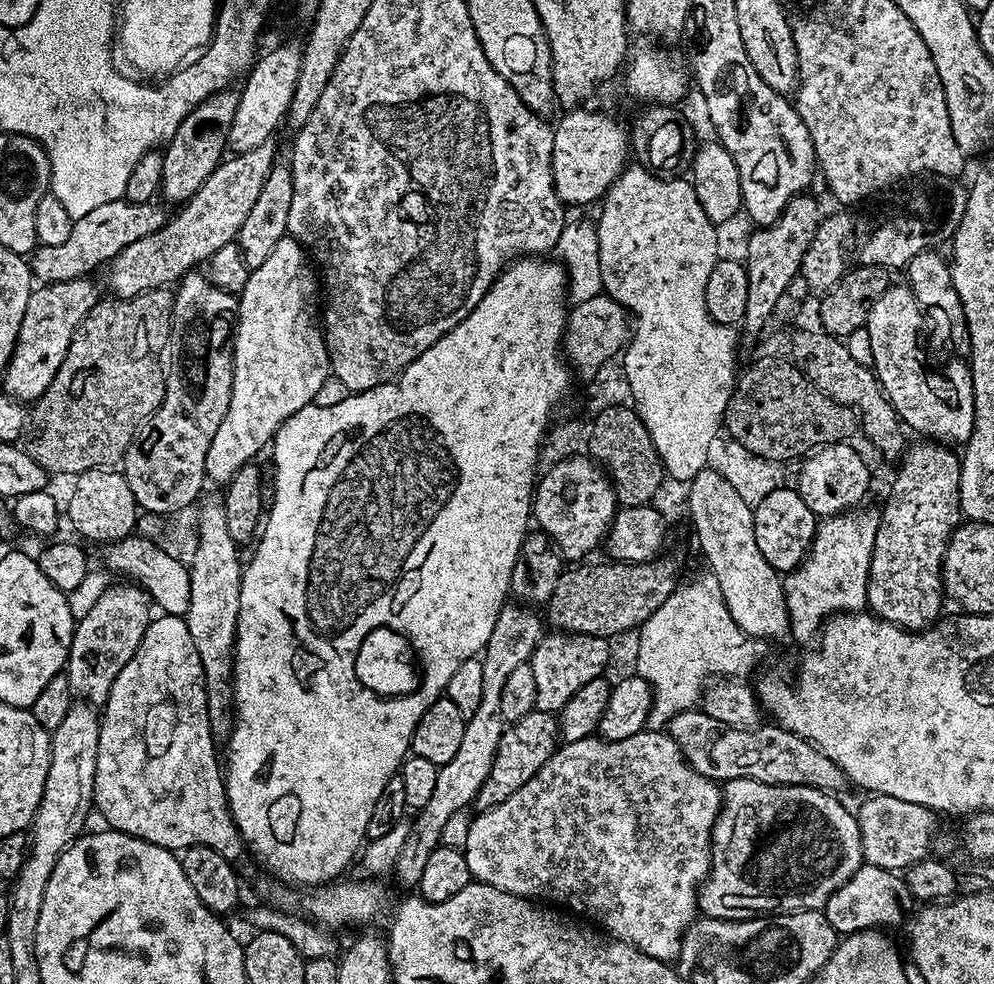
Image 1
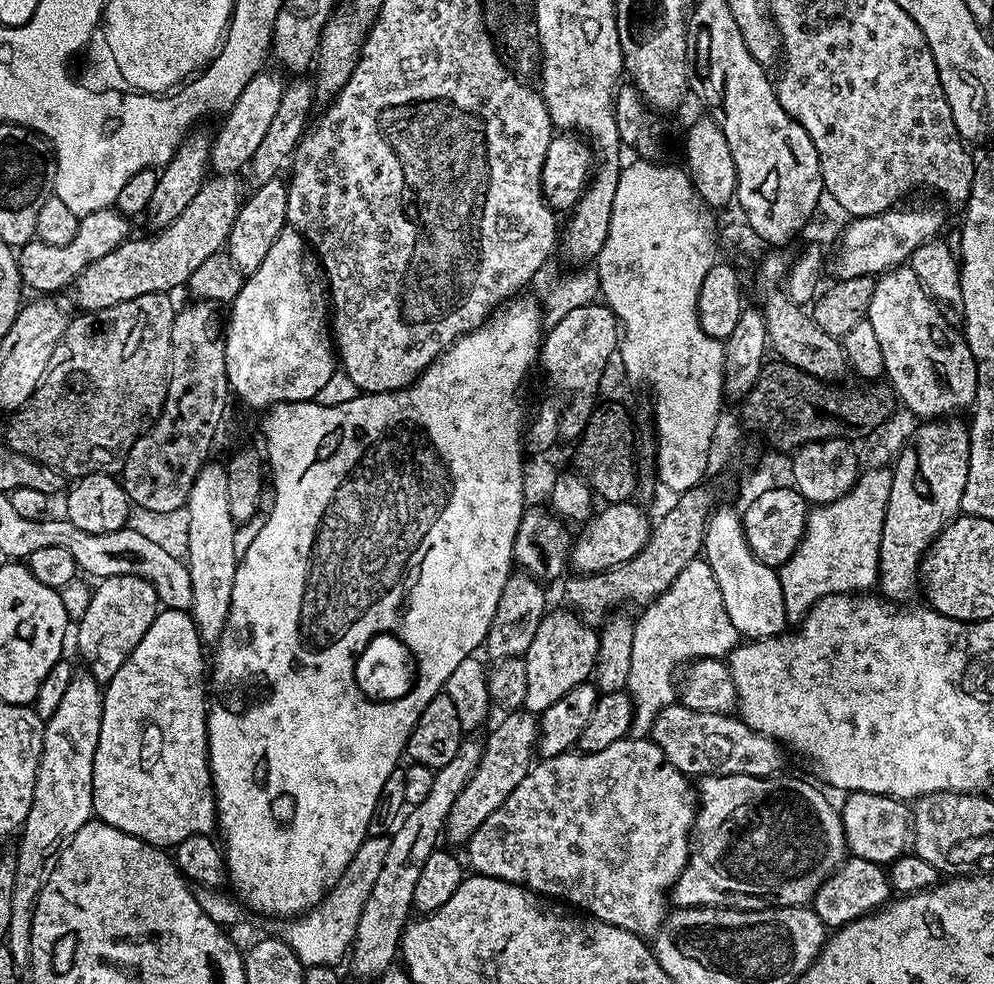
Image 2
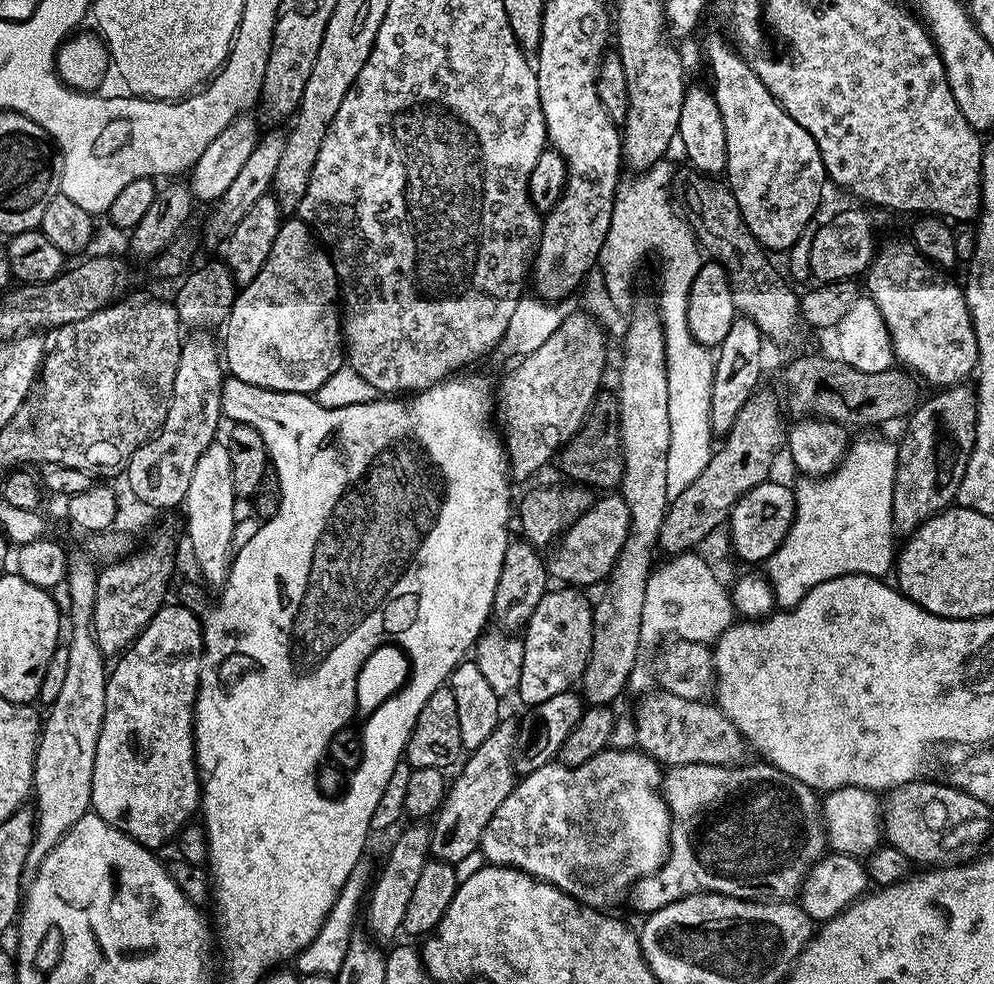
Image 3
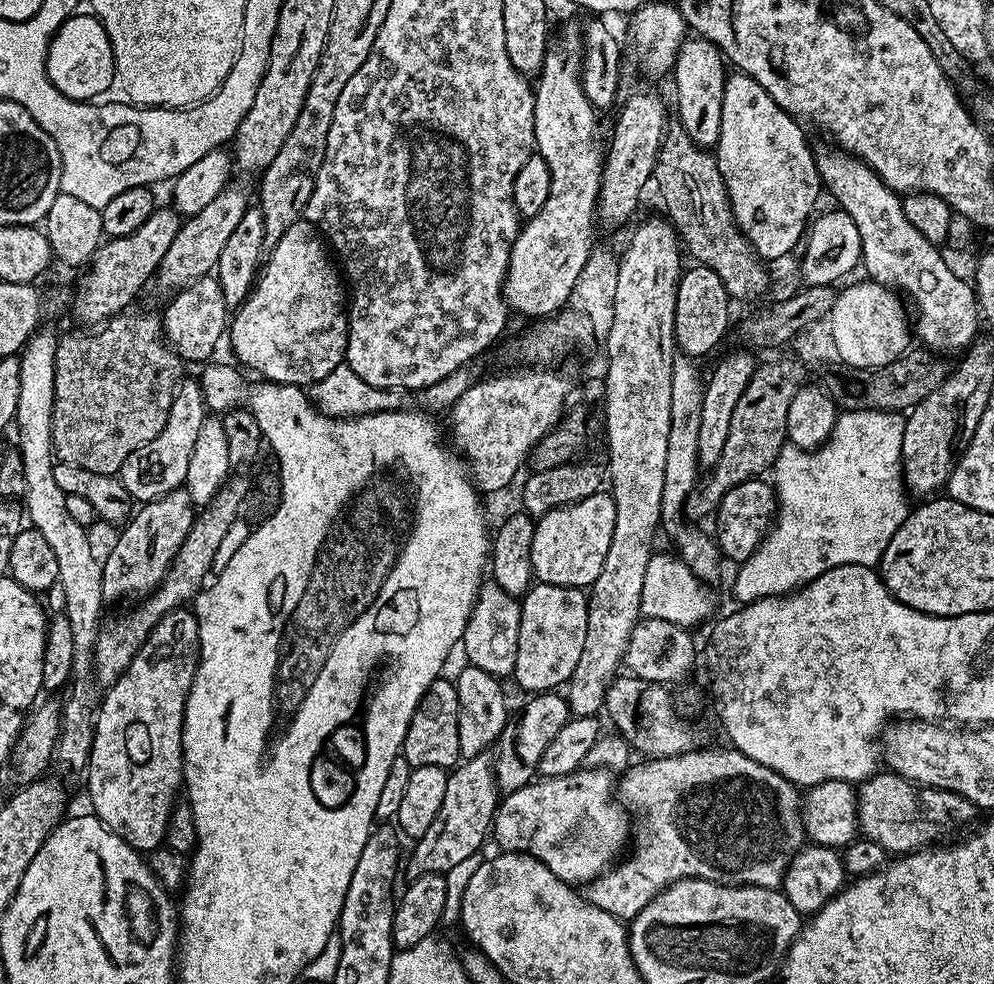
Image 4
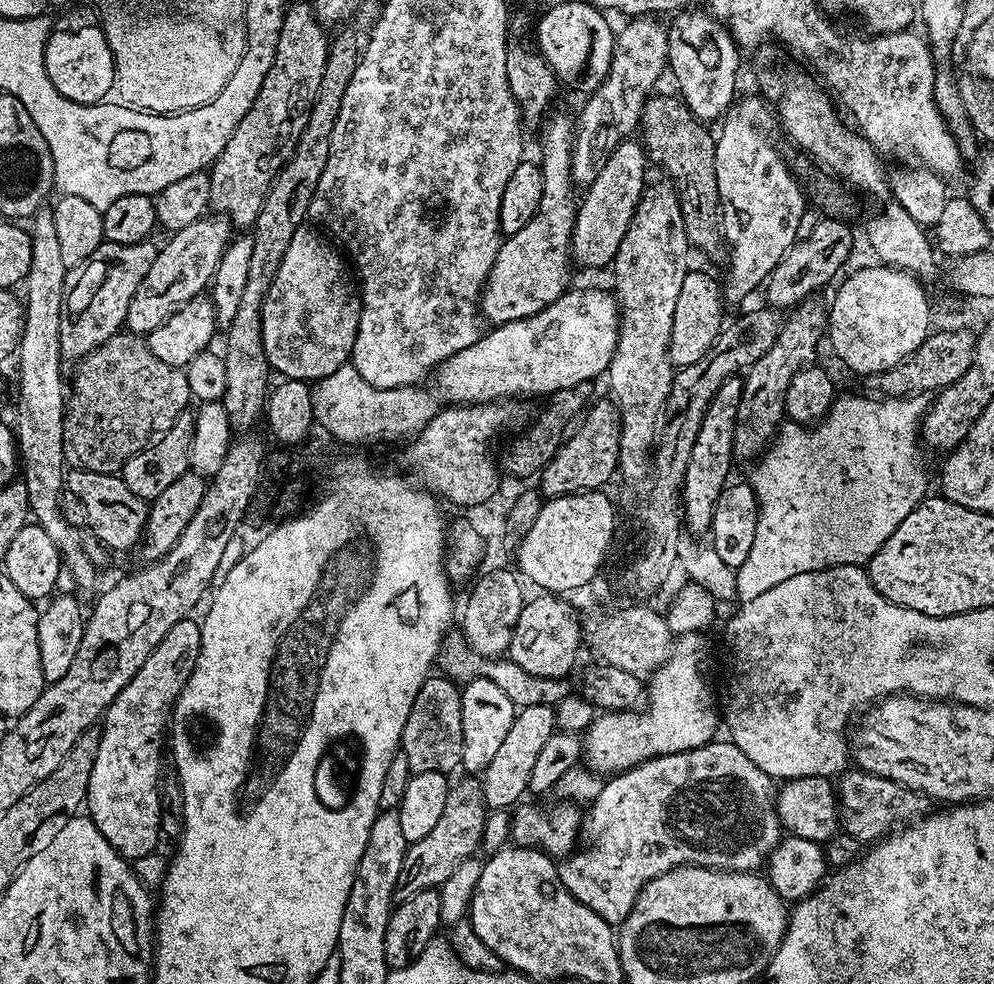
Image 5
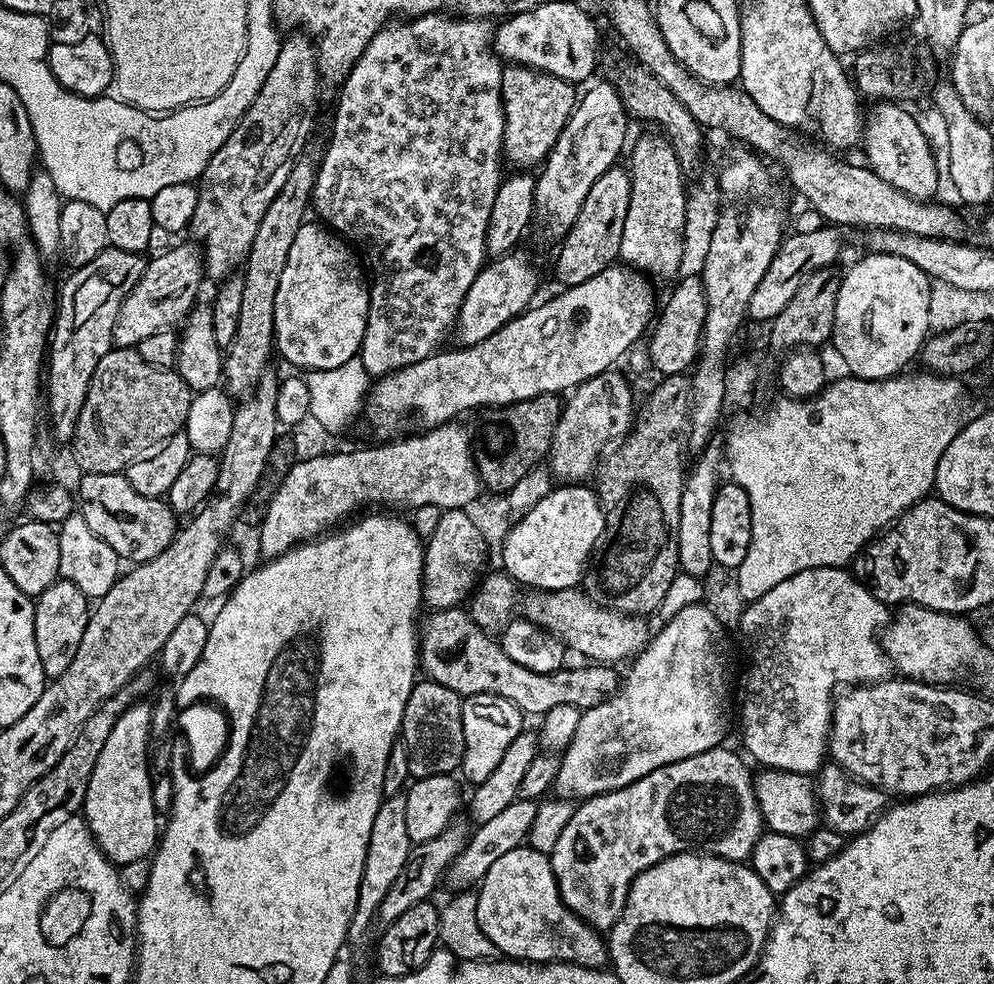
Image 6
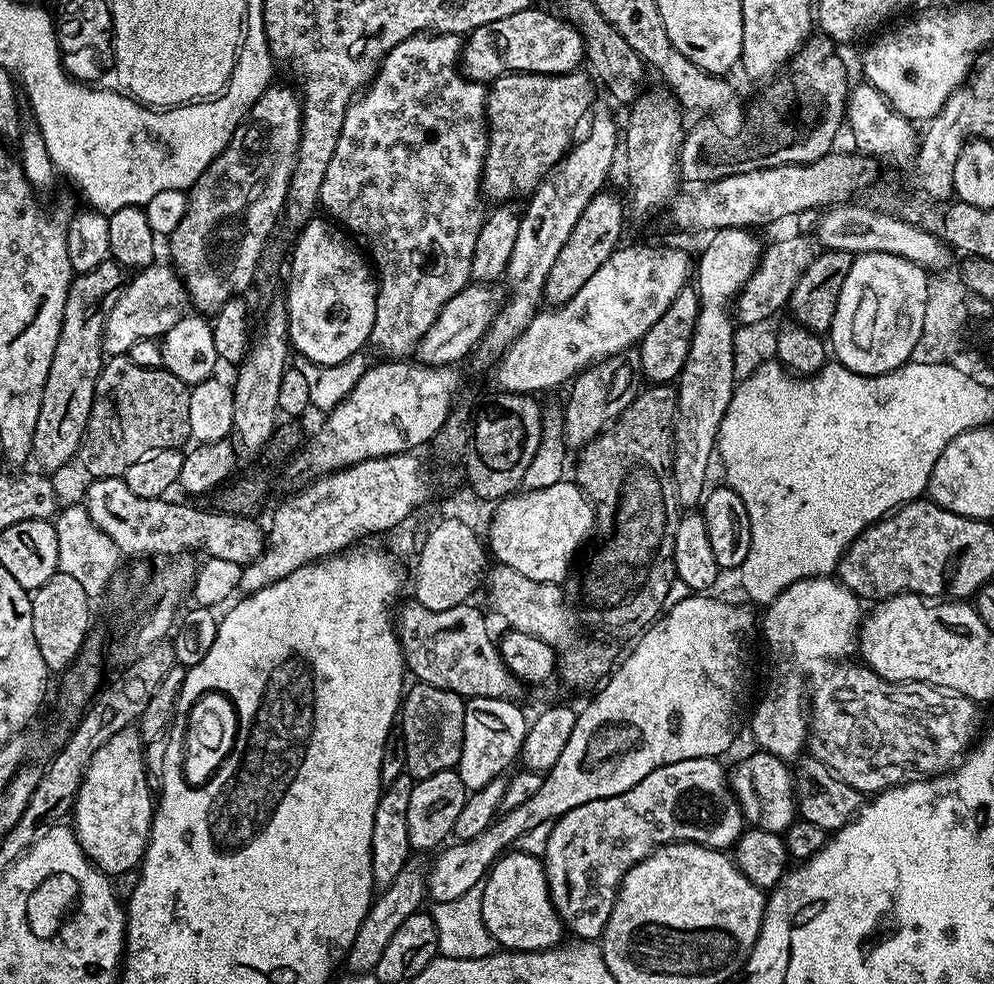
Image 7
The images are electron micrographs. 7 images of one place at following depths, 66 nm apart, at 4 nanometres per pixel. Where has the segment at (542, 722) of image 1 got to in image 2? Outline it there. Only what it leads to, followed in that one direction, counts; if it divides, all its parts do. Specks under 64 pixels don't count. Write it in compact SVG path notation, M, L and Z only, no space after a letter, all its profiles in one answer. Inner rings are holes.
M517 710L507 713L503 717L504 721L493 730L482 744L480 761L470 774L466 786L462 786L462 794L454 798L454 806L450 806L450 814L444 823L443 835L452 844L467 845L468 839L510 798L510 794L526 778L529 768L534 763L534 749L536 747L536 737L538 735L538 720L533 713L527 710Z

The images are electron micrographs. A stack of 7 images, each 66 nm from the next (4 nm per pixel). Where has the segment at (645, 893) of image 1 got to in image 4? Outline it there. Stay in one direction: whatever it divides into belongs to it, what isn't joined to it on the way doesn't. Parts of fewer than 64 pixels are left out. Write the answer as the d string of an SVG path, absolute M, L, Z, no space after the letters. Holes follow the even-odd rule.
M583 767L579 772L571 772L558 778L537 778L531 784L522 786L522 790L507 793L499 801L496 815L492 817L490 832L494 840L496 836L497 849L532 856L548 867L550 874L562 878L562 882L570 886L586 886L617 863L621 855L619 852L628 840L627 814L629 815L614 799L613 773L606 767Z

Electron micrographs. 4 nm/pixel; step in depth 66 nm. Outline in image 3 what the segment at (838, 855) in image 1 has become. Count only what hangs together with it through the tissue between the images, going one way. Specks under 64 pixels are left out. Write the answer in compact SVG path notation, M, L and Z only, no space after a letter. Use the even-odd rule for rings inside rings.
M767 762L751 764L731 764L730 766L714 766L713 764L687 764L681 768L669 767L662 776L662 795L668 803L668 812L672 816L670 830L670 847L668 860L654 874L644 876L630 889L630 904L641 914L657 912L662 906L670 906L670 902L678 902L682 898L692 896L695 892L717 892L739 900L762 900L765 902L788 902L799 893L800 887L808 876L808 871L815 866L817 860L825 855L828 848L828 838L824 834L824 818L822 804L817 793L810 786L798 782L798 778L790 778L790 774L782 774L782 770L772 767Z

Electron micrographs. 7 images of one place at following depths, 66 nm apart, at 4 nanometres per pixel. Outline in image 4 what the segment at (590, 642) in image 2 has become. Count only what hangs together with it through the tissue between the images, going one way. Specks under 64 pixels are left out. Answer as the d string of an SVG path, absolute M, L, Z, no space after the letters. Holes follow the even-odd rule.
M539 582L528 589L521 599L518 658L514 673L514 680L517 680L525 688L525 693L551 692L567 685L568 679L574 674L574 666L578 666L578 658L582 658L582 646L586 646L588 618L587 593L583 589Z

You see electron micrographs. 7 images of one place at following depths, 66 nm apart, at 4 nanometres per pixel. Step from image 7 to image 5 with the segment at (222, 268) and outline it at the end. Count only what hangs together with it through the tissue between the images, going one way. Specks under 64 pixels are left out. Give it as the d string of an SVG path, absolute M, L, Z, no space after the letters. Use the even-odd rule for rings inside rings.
M311 3L287 5L274 66L270 66L270 74L262 81L254 106L238 122L230 142L226 142L220 157L210 165L211 211L230 218L233 229L248 230L255 224L270 186L296 149L326 70L330 36L323 27Z

